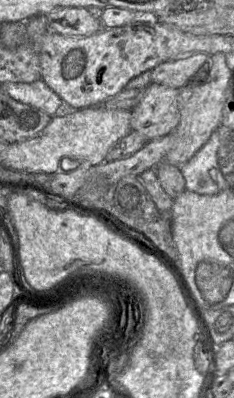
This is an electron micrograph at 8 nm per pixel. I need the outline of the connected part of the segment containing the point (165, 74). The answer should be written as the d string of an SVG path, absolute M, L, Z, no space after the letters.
M195 53L163 62L152 69L151 82L180 89L206 67L209 57L206 53Z

